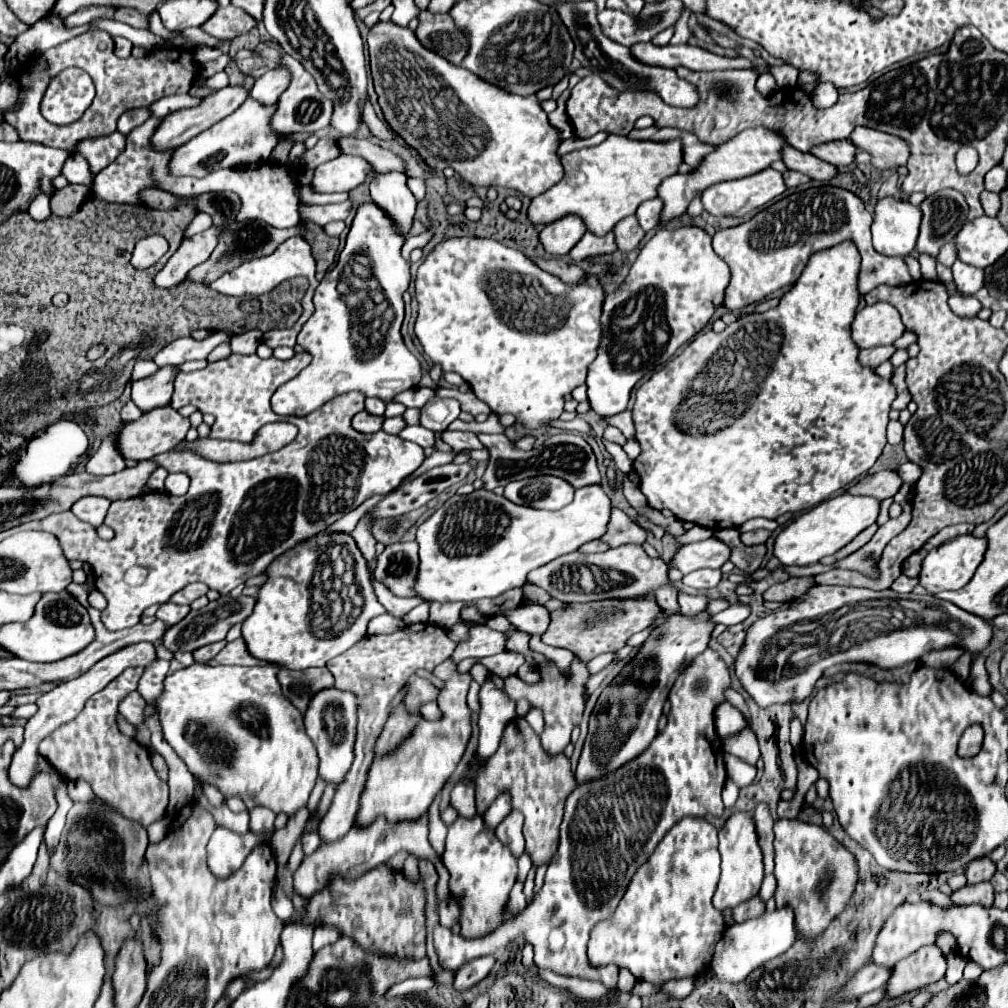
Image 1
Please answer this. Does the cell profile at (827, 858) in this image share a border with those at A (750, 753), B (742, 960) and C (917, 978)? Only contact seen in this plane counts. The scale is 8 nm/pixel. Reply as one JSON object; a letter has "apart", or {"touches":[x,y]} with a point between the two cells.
{"A":"apart","B":{"touches":[795,917]},"C":"apart"}

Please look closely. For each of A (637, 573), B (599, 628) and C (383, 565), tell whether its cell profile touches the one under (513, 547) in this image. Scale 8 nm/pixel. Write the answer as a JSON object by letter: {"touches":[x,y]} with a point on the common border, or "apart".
{"A":{"touches":[548,562]},"B":"apart","C":{"touches":[418,567]}}

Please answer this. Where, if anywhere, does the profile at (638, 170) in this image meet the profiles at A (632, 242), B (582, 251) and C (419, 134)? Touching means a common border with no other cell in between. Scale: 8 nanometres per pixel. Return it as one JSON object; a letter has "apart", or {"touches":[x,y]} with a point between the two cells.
{"A":{"touches":[622,219]},"B":{"touches":[598,234]},"C":{"touches":[555,183]}}

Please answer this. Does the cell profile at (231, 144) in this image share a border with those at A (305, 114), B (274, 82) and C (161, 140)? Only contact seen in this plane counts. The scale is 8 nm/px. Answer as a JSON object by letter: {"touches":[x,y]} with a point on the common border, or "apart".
{"A":{"touches":[271,120]},"B":{"touches":[261,101]},"C":{"touches":[213,123]}}

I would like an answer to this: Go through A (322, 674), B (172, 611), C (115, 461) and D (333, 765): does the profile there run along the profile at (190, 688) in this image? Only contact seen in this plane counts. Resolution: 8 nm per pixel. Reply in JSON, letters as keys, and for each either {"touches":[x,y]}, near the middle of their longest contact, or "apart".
{"A":{"touches":[286,697]},"B":"apart","C":"apart","D":{"touches":[313,745]}}

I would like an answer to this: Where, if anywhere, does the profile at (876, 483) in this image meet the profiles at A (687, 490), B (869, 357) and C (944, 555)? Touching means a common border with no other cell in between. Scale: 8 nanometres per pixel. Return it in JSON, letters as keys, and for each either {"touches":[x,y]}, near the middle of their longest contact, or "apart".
{"A":{"touches":[862,476]},"B":"apart","C":"apart"}

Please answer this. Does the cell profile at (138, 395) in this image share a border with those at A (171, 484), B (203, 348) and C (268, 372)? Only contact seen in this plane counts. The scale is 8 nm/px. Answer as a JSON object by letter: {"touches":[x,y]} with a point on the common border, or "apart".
{"A":"apart","B":{"touches":[167,365]},"C":{"touches":[173,388]}}

